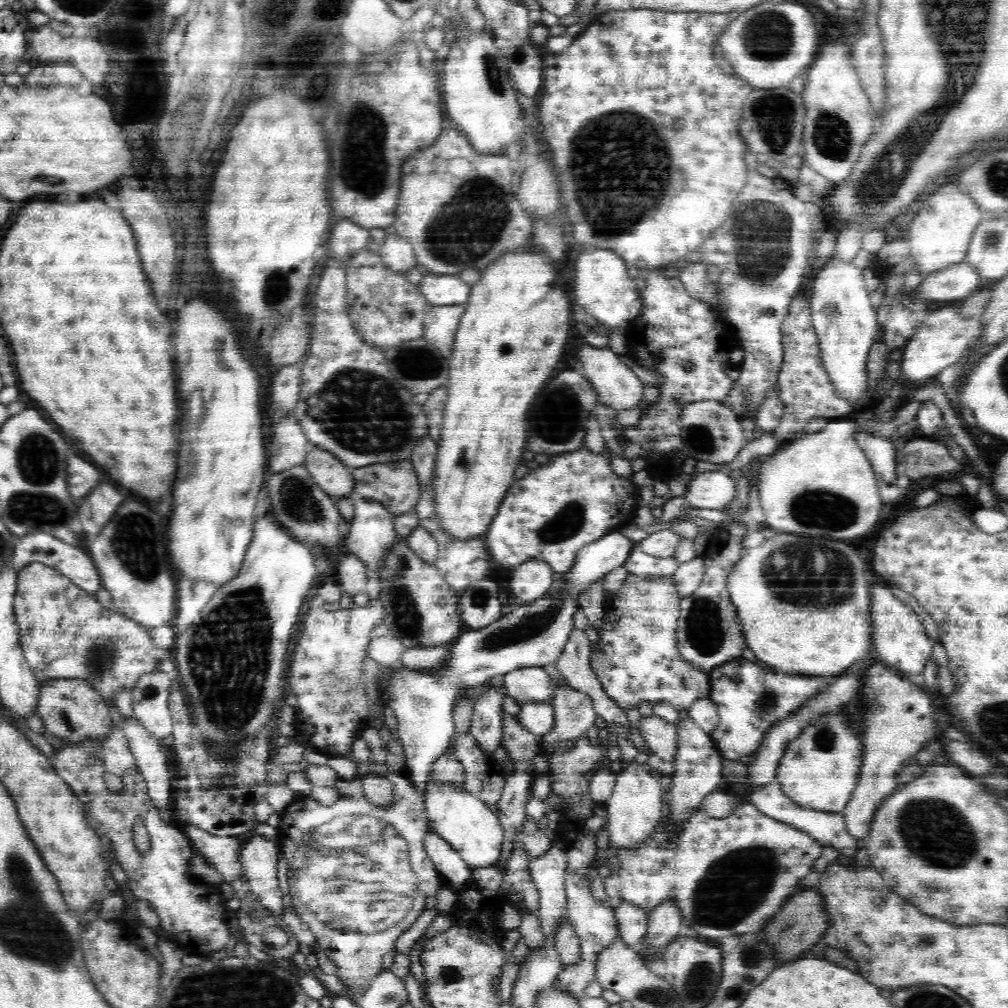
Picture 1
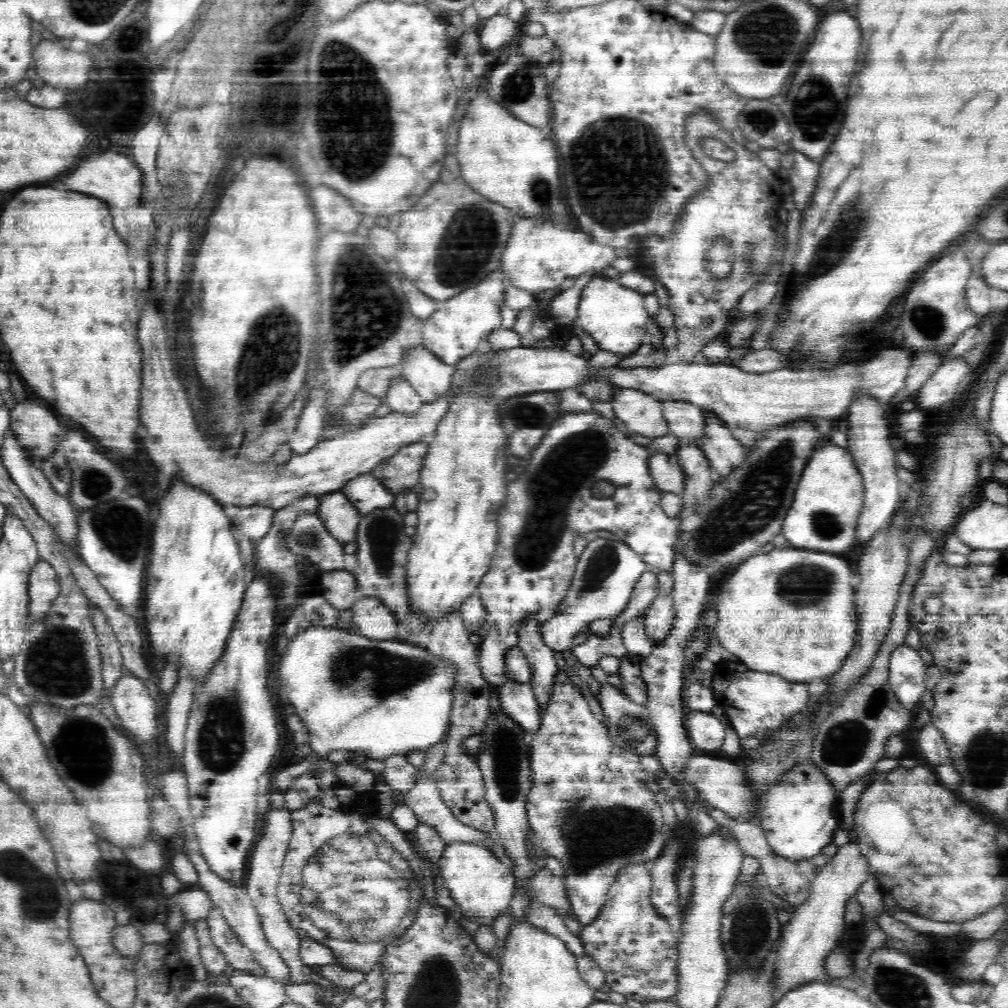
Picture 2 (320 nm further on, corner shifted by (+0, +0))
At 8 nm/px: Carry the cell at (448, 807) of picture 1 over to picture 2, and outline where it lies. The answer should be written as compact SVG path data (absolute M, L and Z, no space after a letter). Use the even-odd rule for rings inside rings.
M454 842L445 846L440 860L441 877L456 906L460 908L461 916L475 920L478 926L492 928L494 920L510 909L510 901L514 896L516 877L497 857L486 847L470 842Z

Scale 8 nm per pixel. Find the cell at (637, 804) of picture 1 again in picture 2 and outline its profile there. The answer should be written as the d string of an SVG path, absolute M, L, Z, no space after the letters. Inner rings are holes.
M650 864L624 866L607 892L607 901L592 923L581 926L586 956L605 973L605 983L627 1000L670 1000L678 992L678 933L673 921L656 911L650 901Z

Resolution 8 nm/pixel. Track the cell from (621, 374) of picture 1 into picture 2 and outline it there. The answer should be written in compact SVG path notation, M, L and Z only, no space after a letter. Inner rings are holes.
M615 387L614 398L610 402L615 416L632 433L652 439L670 434L661 401L652 395L632 388Z

